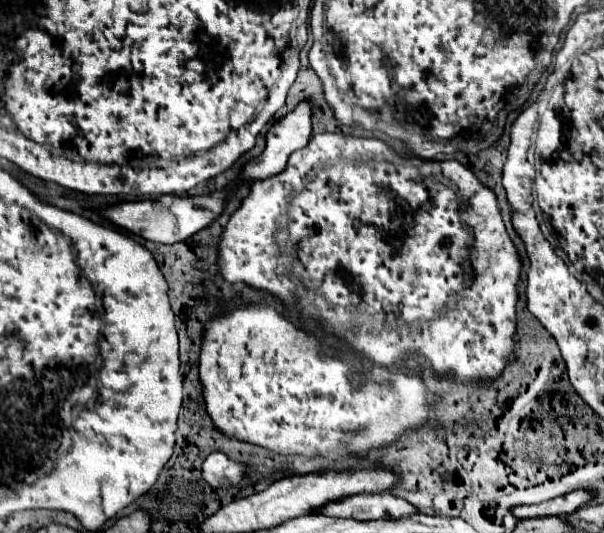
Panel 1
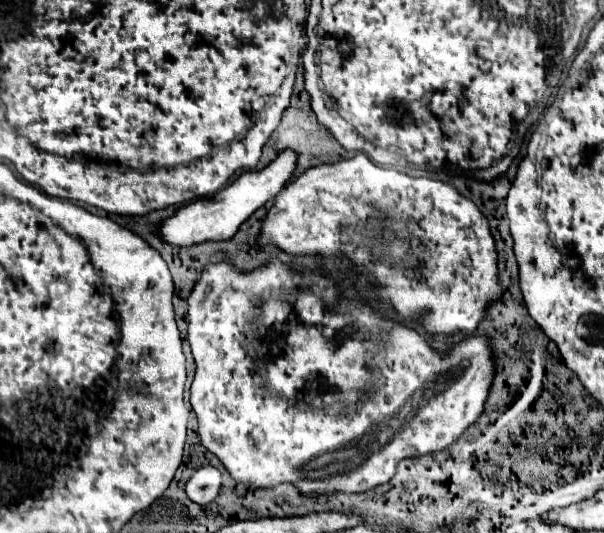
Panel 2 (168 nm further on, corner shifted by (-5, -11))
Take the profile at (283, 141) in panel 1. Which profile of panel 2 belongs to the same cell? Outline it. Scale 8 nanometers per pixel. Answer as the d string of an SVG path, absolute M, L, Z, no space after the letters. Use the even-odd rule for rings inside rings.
M285 150L281 152L267 168L253 170L241 174L233 184L219 190L213 198L197 200L185 208L179 208L171 218L167 218L161 226L161 238L169 244L177 246L189 246L189 244L201 244L205 240L229 240L241 222L245 222L257 208L265 206L269 200L273 200L287 180L291 180L295 172L295 152Z

